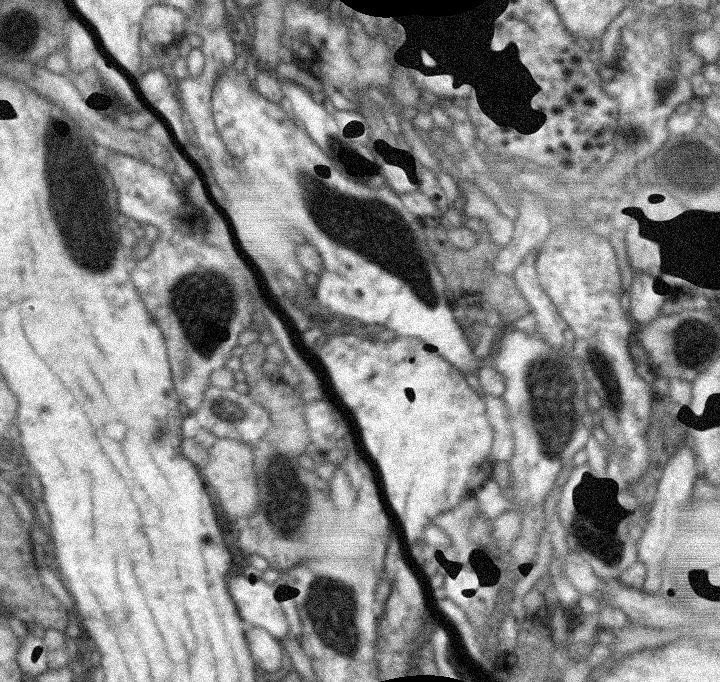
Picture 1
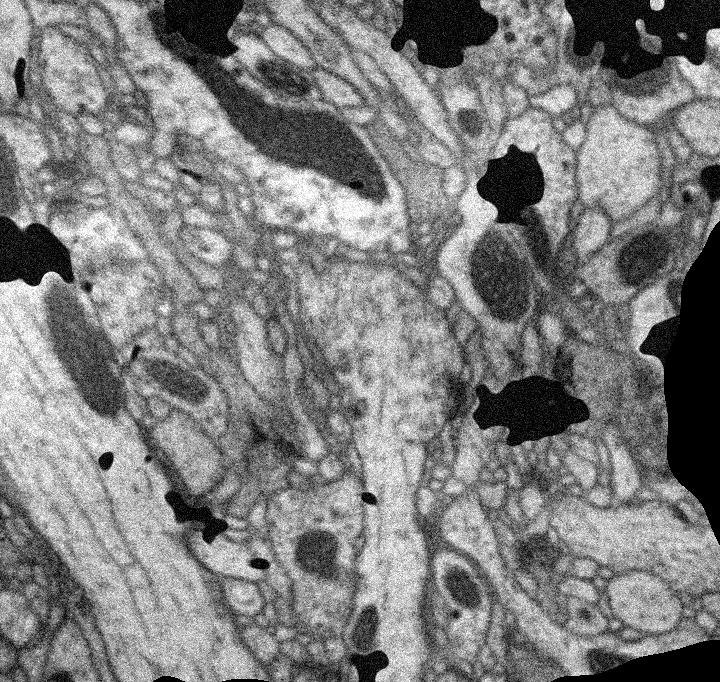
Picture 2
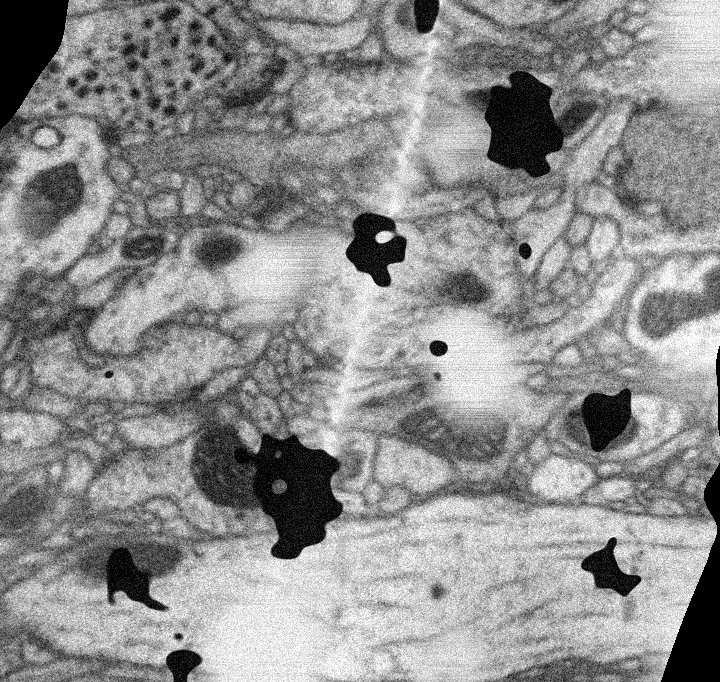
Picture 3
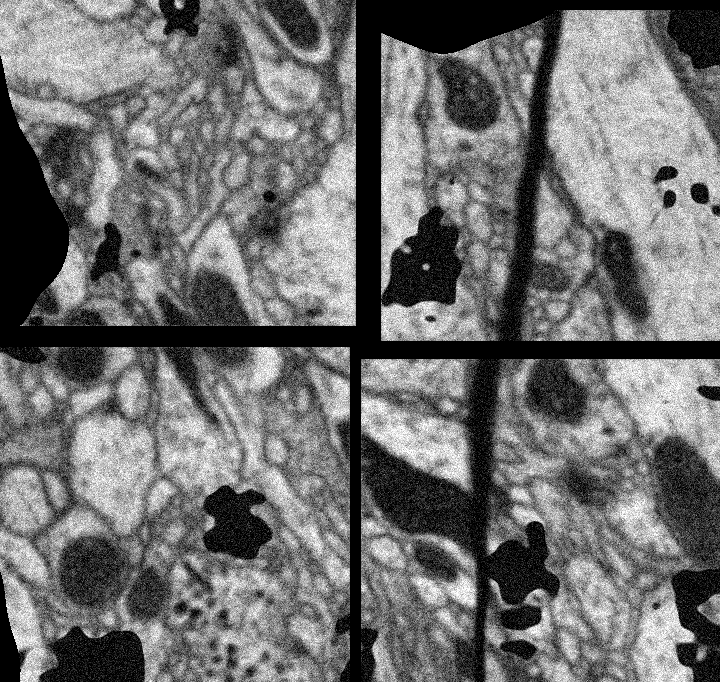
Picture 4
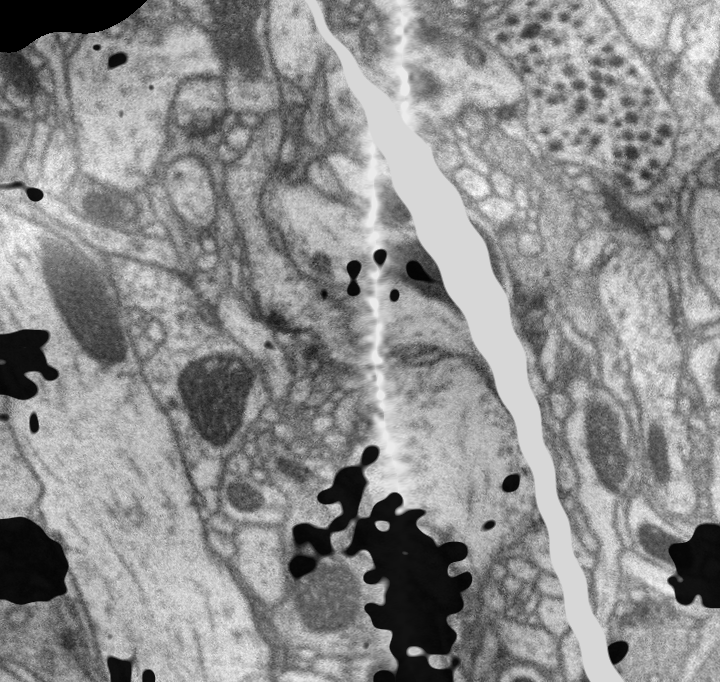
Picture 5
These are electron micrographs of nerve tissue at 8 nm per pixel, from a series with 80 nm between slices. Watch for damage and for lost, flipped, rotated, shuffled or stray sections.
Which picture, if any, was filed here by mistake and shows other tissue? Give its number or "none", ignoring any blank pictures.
none

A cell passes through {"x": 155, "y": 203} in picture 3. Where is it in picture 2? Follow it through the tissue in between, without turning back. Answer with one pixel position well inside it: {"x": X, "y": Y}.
{"x": 337, "y": 93}

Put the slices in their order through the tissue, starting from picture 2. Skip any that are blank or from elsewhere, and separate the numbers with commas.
2, 4, 1, 5, 3

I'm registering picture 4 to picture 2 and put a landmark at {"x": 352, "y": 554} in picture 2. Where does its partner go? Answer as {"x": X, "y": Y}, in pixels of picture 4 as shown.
{"x": 438, "y": 96}

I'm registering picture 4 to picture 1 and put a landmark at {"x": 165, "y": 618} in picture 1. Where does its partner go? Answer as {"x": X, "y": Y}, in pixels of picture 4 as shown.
{"x": 590, "y": 70}

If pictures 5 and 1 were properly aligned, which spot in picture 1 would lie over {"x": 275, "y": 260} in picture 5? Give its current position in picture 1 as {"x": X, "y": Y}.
{"x": 237, "y": 177}

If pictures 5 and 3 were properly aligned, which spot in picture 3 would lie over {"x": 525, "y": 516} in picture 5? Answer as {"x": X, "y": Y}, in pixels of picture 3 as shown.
{"x": 509, "y": 244}

